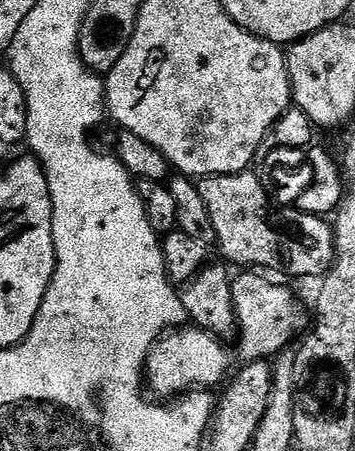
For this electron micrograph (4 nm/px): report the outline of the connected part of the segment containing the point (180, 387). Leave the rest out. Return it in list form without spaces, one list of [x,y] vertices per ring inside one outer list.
[[[194,326],[168,331],[147,355],[146,387],[150,391],[152,388],[156,397],[175,398],[192,390],[211,390],[214,384],[222,385],[231,368],[231,356],[223,349],[223,344],[220,337]]]

